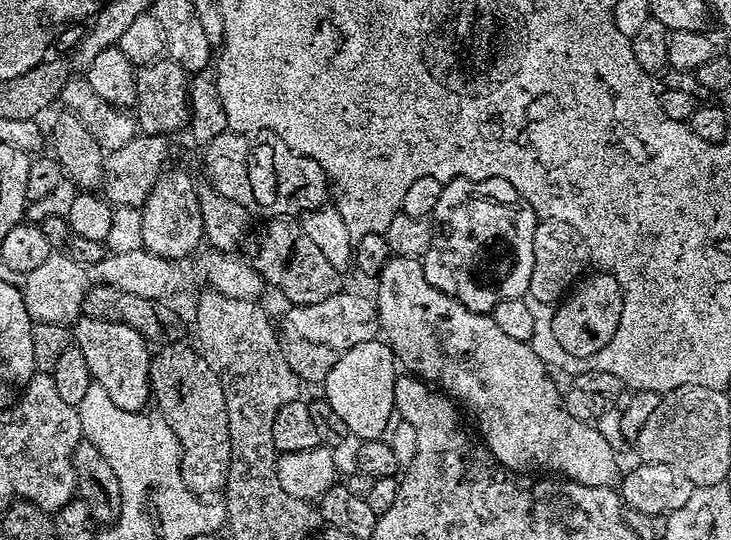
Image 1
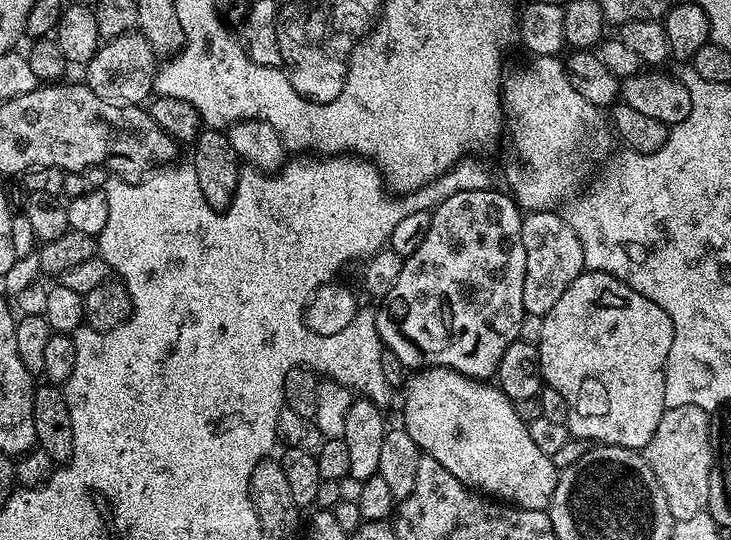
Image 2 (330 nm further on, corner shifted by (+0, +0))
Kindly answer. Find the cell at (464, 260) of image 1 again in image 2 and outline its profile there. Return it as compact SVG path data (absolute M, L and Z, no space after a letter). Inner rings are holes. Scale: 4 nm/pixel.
M483 188L482 190L456 192L435 208L432 212L430 230L426 233L422 246L418 246L418 250L414 250L414 254L406 257L398 283L394 285L394 290L390 290L388 296L383 297L381 304L384 305L379 305L376 321L378 322L380 342L385 348L394 351L408 370L423 370L433 366L453 368L454 371L461 372L464 376L488 382L495 377L502 354L506 354L506 346L510 346L515 340L520 339L522 318L526 314L522 306L522 286L526 278L526 250L522 246L522 212L511 195L503 196L500 192L492 191Z

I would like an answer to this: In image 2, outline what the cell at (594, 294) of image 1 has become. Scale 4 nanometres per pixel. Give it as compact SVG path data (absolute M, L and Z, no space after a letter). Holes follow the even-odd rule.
M585 270L580 273L578 278L574 278L574 282L570 282L570 286L566 286L562 298L558 298L558 302L554 302L554 306L550 306L548 313L541 319L540 325L542 326L542 338L538 345L540 369L544 375L545 385L558 390L559 394L562 394L562 398L566 400L566 406L569 408L567 423L569 433L575 439L595 442L596 444L613 444L623 448L644 449L650 442L650 438L654 438L654 430L658 430L658 422L662 422L662 414L665 409L666 378L664 377L664 364L668 361L670 346L674 338L672 319L666 314L666 310L662 310L662 306L650 302L650 298L638 294L629 284L622 283L621 280L610 274Z

